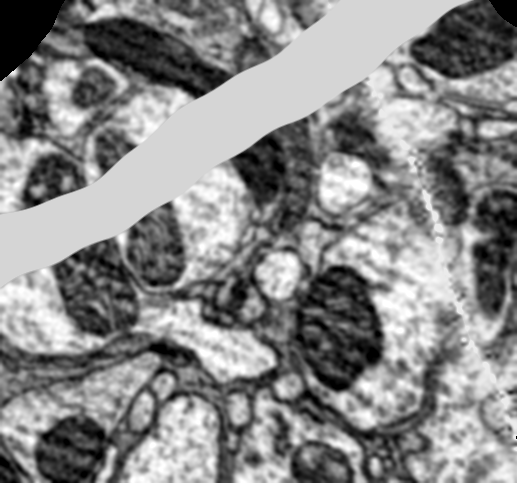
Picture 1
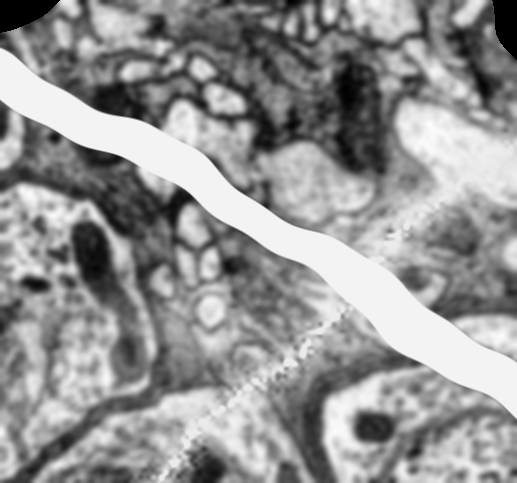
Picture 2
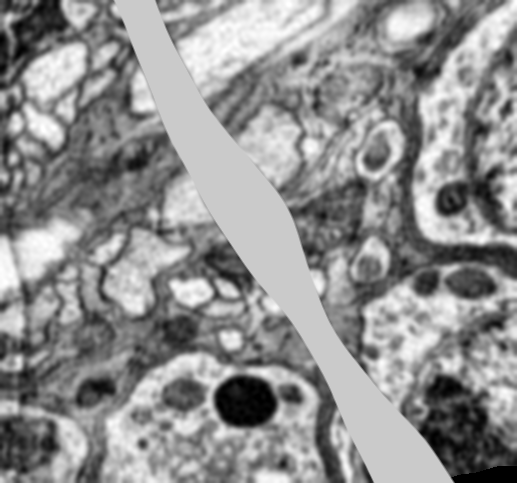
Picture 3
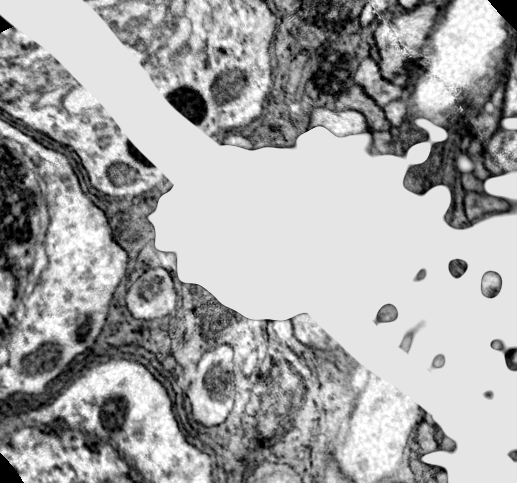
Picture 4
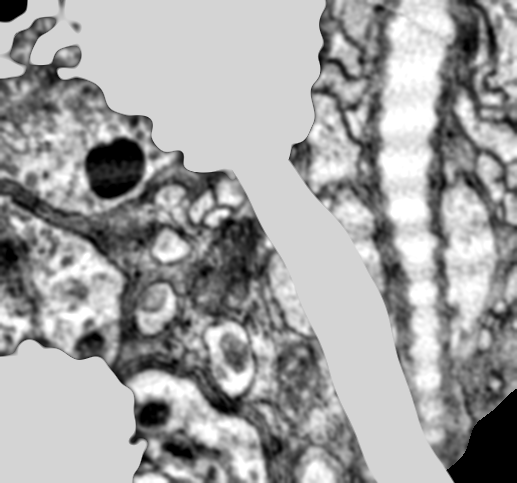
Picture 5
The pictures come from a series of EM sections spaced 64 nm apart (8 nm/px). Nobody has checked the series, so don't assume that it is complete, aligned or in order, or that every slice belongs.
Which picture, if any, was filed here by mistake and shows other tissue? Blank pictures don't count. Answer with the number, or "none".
1

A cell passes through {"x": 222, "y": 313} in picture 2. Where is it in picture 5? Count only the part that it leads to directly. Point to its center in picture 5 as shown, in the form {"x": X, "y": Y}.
{"x": 167, "y": 246}

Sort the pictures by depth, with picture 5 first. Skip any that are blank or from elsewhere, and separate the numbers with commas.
5, 3, 4, 2

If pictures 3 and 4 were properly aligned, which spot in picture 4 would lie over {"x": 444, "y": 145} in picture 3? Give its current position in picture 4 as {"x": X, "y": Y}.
{"x": 154, "y": 438}

